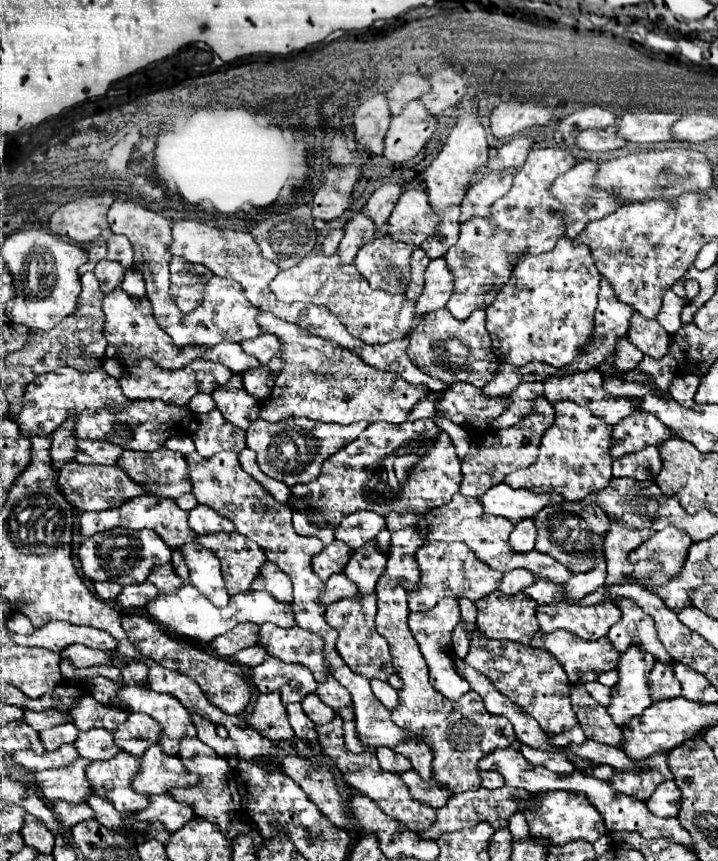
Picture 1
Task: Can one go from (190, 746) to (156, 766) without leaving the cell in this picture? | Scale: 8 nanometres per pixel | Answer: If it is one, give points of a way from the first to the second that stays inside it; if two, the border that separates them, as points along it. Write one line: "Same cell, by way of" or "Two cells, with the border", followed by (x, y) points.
Two cells, with the border (168, 794), (169, 789), (173, 787), (188, 787), (199, 782), (198, 776), (194, 773), (189, 773), (178, 756)

